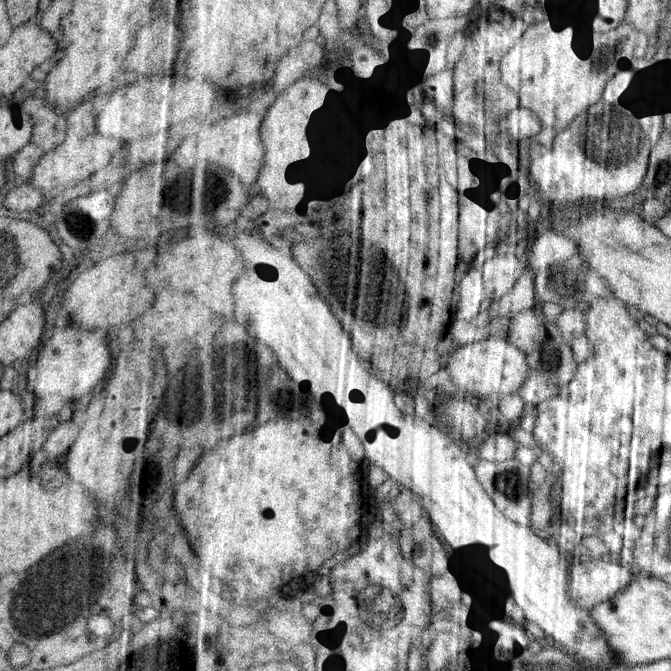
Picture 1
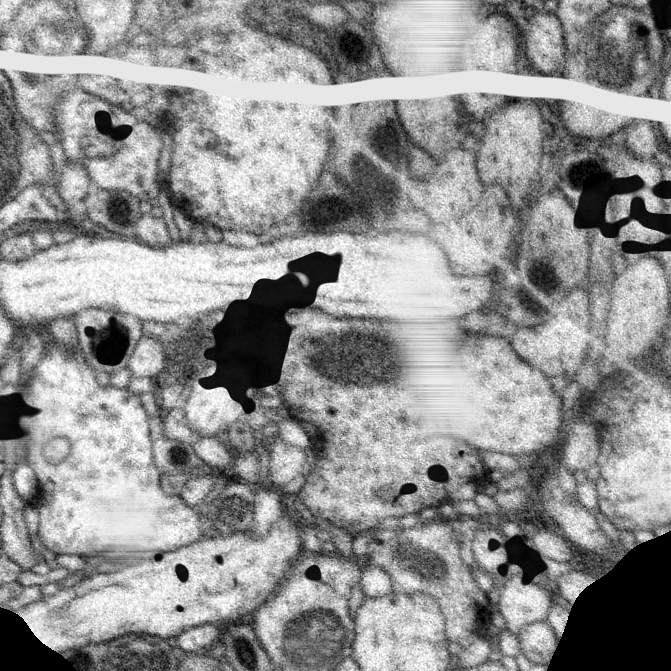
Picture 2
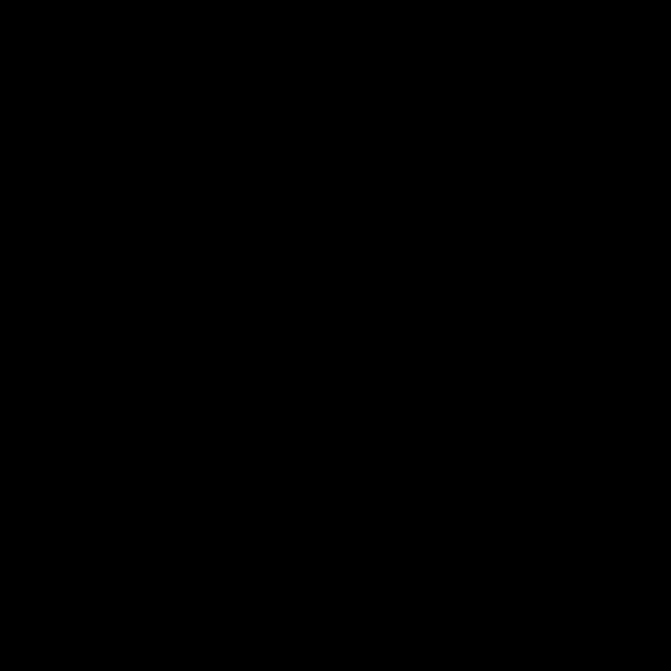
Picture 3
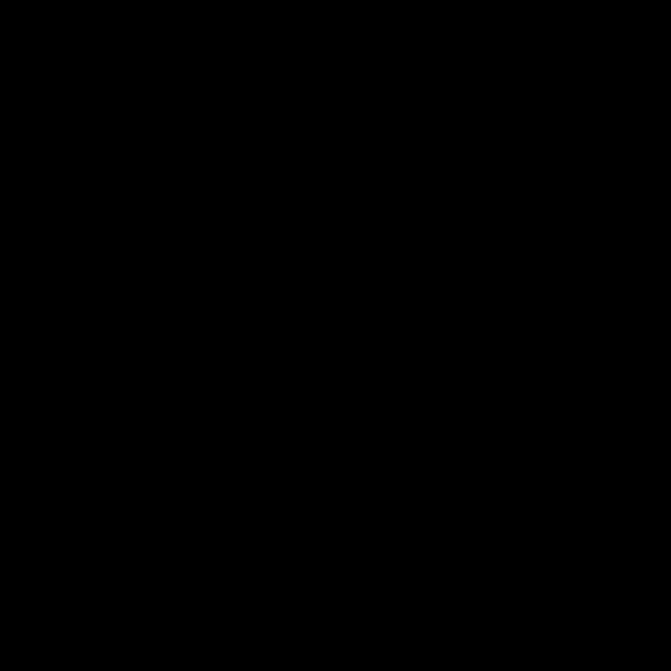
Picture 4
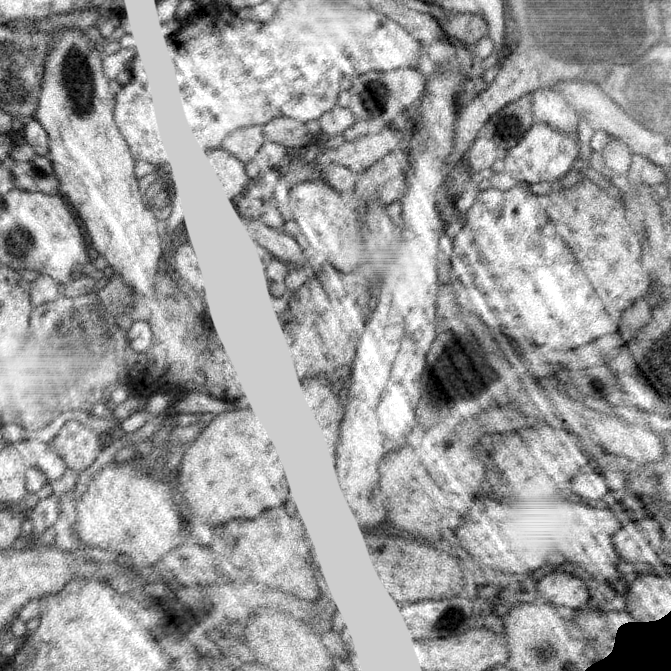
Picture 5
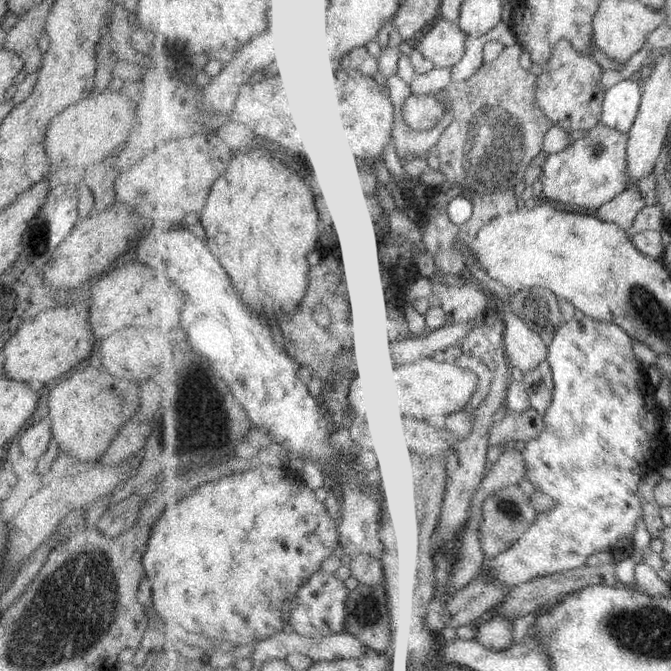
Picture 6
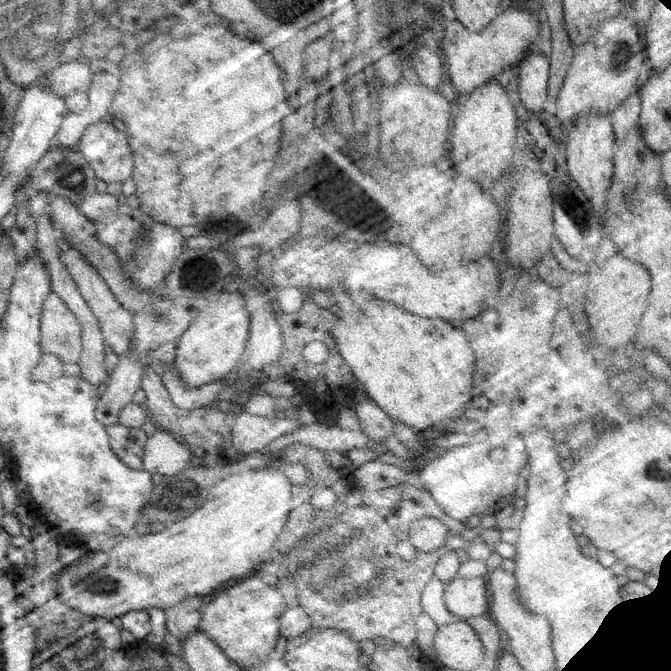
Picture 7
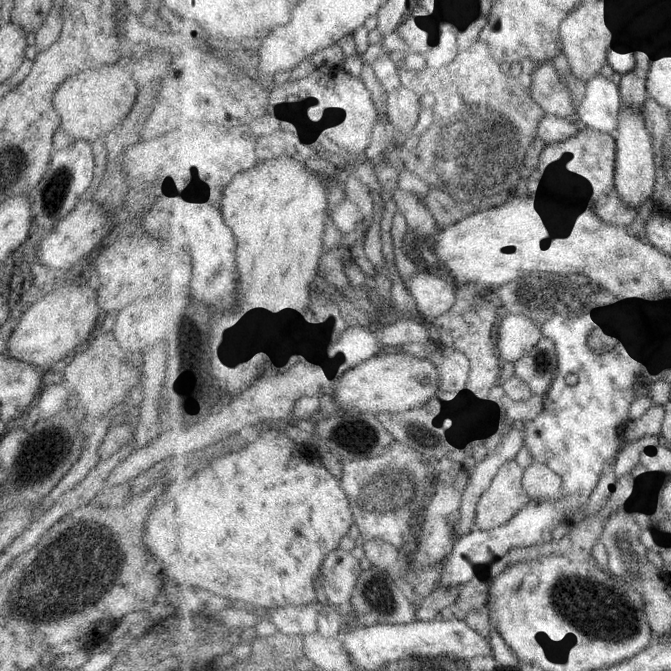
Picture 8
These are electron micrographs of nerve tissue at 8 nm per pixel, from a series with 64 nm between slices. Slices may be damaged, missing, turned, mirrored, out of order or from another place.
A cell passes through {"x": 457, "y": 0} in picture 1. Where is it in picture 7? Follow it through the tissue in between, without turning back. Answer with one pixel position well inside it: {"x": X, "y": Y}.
{"x": 462, "y": 599}

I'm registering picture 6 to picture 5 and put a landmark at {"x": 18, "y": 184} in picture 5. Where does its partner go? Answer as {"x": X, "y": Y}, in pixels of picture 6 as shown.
{"x": 634, "y": 186}

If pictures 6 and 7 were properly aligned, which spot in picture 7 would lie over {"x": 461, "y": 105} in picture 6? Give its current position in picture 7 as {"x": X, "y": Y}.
{"x": 405, "y": 570}

